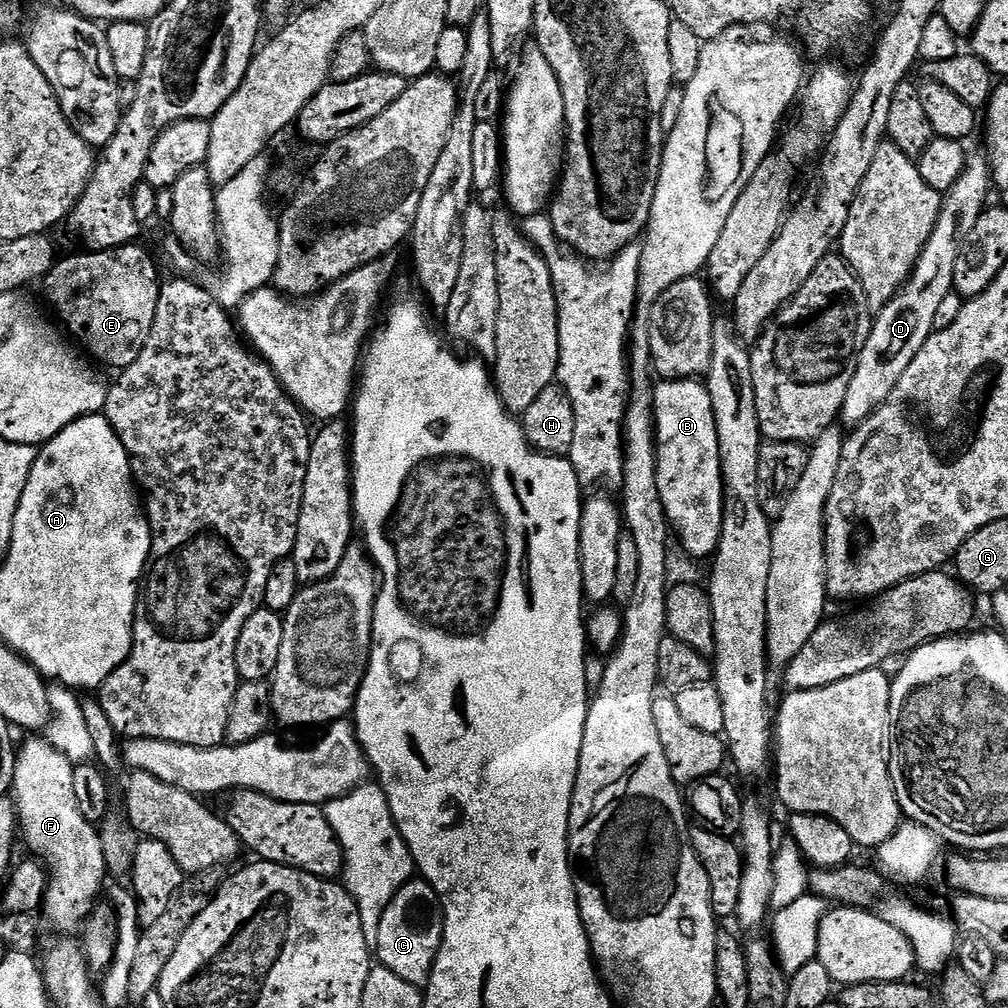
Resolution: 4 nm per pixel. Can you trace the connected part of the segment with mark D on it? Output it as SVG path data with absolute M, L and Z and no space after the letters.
M969 155L961 176L943 197L938 222L918 262L912 268L912 277L885 308L875 313L866 346L862 346L862 354L858 358L858 370L854 370L850 390L846 390L846 402L840 411L840 420L843 423L857 426L870 418L872 411L882 406L894 386L898 386L898 378L906 374L906 366L914 362L914 354L922 350L922 346L932 335L937 307L947 295L954 292L954 262L958 262L962 242L966 234L974 230L974 222L978 222L978 218L984 213L989 203L988 188L990 192L992 187L989 161L985 157L983 160L980 156Z

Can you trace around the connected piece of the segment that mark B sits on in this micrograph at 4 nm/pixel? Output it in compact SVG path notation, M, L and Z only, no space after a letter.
M696 378L657 383L652 405L656 411L658 494L662 494L671 531L680 535L680 544L690 555L715 557L724 522L724 475L708 385Z

